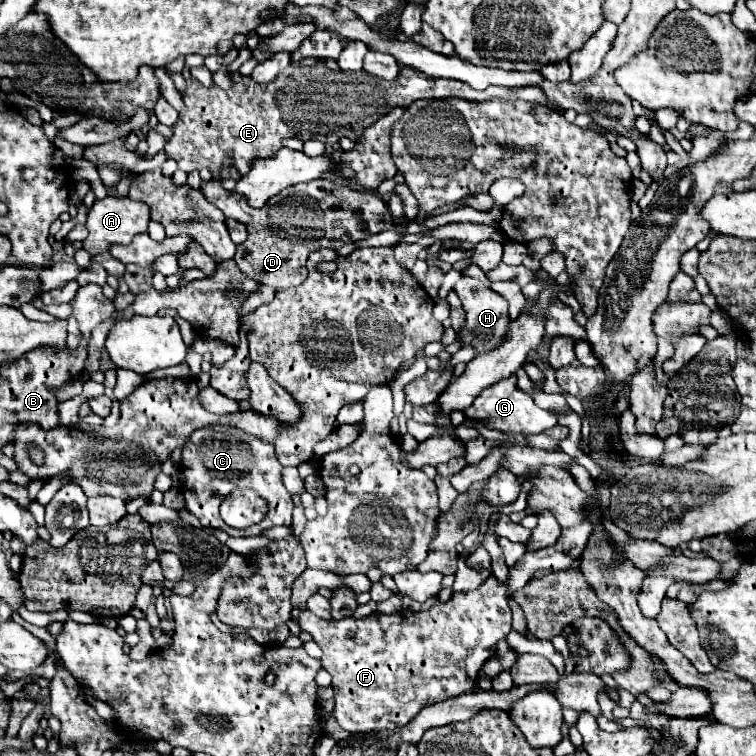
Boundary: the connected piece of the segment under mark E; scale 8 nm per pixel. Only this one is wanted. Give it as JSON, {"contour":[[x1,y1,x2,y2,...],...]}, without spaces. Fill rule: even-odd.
{"contour":[[304,58,296,64,290,64,282,70,272,84,256,84,248,76,232,74,236,86,230,90,220,90,216,86,204,88,198,80,188,80,184,90,186,110,180,114,174,124,174,136,166,144,168,158,178,162,178,168,184,172,200,170,208,166,212,176,218,178,220,166,228,162,236,164,240,174,250,170,254,158,268,158,282,148,284,138,310,140,316,138,324,144,334,144,340,138,356,140,362,136,362,130,372,126,378,118,390,112,396,106,410,106,418,98,462,98,472,102,482,102,490,98,502,100,530,100,546,104,538,88,496,88,474,90,468,84,452,78,432,78,408,66,400,68,396,80,386,82,378,80,364,70,360,72,342,72,332,60]]}

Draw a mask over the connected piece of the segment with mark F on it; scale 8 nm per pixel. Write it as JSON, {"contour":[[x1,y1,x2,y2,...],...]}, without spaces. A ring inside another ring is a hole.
{"contour":[[582,522,574,528,564,528,562,536,554,546,542,548,538,552,526,552,510,568,509,587,500,586,494,576,488,576,472,592,456,592,448,602,436,602,426,612,402,610,396,614,372,614,366,618,342,618,340,622,328,622,314,616,310,610,300,614,300,628,310,632,314,642,322,648,322,668,332,676,334,688,334,718,336,722,352,734,368,734,378,730,394,730,394,726,404,726,410,722,424,706,436,704,464,692,472,690,478,670,494,654,498,640,506,638,512,630,512,614,508,606,508,594,520,590,536,570,566,570,574,560,580,558,590,530,594,524]]}

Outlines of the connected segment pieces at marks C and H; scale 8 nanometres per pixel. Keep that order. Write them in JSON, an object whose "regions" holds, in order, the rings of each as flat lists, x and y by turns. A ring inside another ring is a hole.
{"regions":[[[232,428,196,430,182,452,182,476,184,476,182,494,184,494,186,510,192,516,196,516,202,526,222,528,230,536,258,536,272,526,290,526,292,524,294,502,282,482,282,464,278,462,276,454,274,454,274,446,268,442,262,442,258,438,252,438,252,436,232,430],[234,484,252,488,258,492,258,496,268,500,270,508,268,508,266,520,262,520,260,524,246,528,246,530,236,530,236,528,230,528,224,524,224,520,218,514,218,508,220,508,224,494]],[[460,278,456,282,454,290,460,296,462,308,466,312,466,326,464,326,464,330,458,332,460,344,472,346,476,350,476,354,486,354,486,350,494,350,494,346,498,346,498,342,502,342,502,338,506,338,506,330,510,330,510,326,512,326,506,300,498,292,486,288,482,282,478,282,474,278]]]}

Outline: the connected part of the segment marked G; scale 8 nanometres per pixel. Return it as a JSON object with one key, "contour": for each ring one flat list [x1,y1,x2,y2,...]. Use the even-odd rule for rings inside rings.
{"contour":[[506,378,506,382,496,382,494,386,482,390,482,394,474,400,472,406,468,406,464,410,466,418,472,420,482,420,488,424,488,428,498,428,502,432,508,434,524,434,524,436,532,436,532,434,542,434,546,432,548,424,544,424,544,418,550,416,548,412,544,412,542,408,538,408,532,400,530,394,522,392,516,384,516,378]]}

